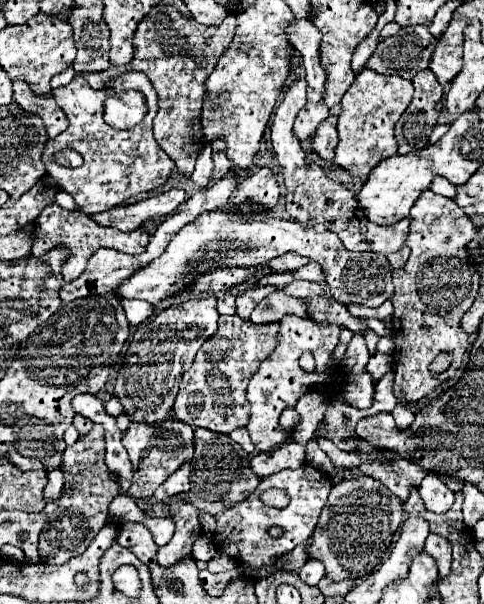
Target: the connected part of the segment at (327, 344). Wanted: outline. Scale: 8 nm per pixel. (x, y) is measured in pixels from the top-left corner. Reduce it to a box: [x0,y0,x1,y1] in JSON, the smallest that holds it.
[247,315,339,453]

